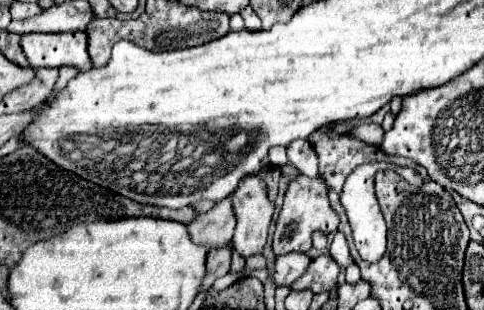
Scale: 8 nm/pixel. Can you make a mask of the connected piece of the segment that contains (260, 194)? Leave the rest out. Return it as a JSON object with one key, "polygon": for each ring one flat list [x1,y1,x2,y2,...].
{"polygon":[[256,174,244,176,230,198,236,216,236,230,232,236,234,248,244,258,262,252,274,214,274,204,268,200,266,182]]}

